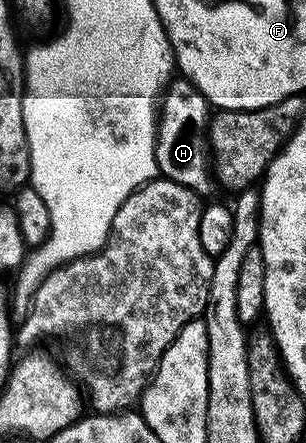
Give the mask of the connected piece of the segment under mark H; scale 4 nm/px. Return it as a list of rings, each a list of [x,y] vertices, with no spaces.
[[[184,78],[170,79],[160,101],[157,118],[157,171],[166,180],[190,188],[205,198],[215,180],[211,175],[211,149],[207,129],[211,119],[211,105],[193,83]]]

